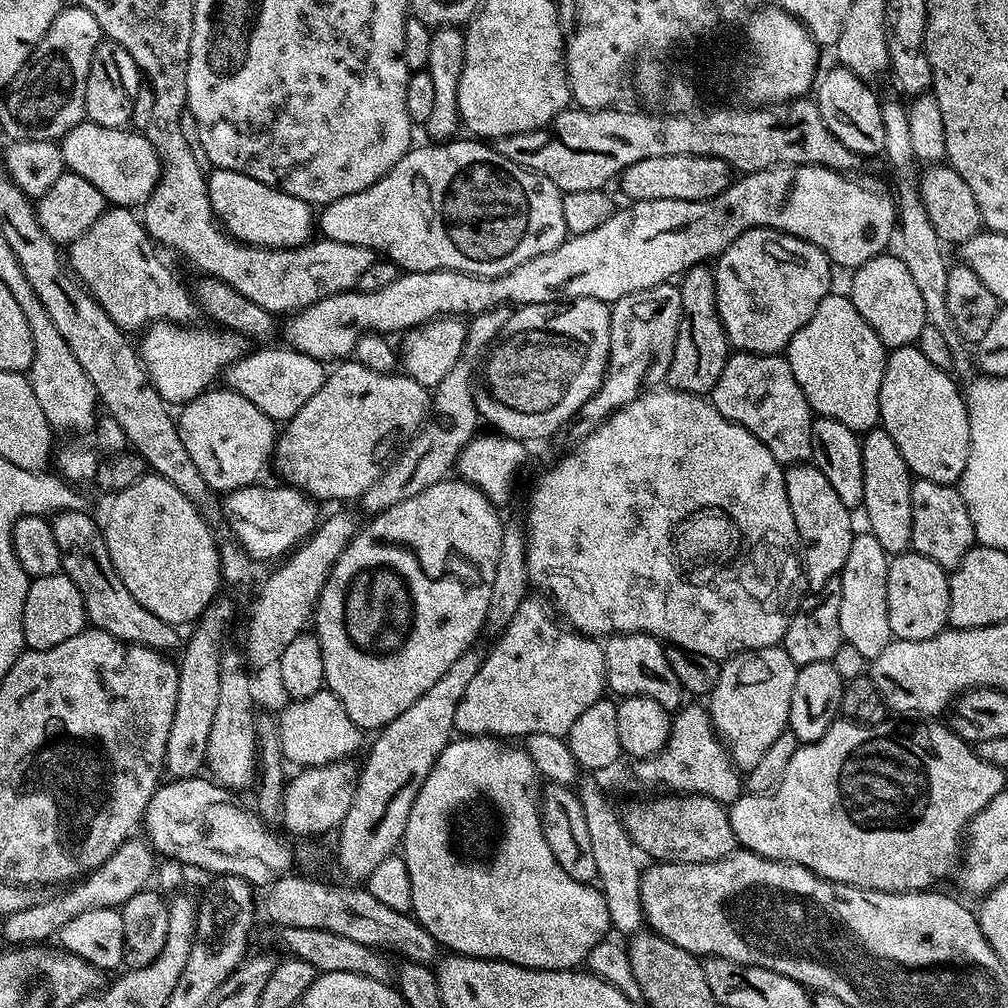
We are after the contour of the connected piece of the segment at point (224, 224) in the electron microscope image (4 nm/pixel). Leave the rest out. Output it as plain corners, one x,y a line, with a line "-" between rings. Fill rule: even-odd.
212,168
207,173
208,197
221,228
241,244
253,244
255,248
301,248
314,236
313,205
302,202
276,188
258,182
238,170

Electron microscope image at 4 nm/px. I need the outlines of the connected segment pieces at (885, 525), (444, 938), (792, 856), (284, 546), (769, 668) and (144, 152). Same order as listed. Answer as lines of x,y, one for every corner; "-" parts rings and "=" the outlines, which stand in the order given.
883,426
871,428
863,433
862,482
864,483
864,503
862,512
868,515
867,531
878,538
882,550
889,554
907,552
912,547
912,519
910,518
910,494
912,493
912,471
906,466
906,458
894,446
894,438
=
470,736
453,739
442,750
442,754
434,762
430,774
420,785
416,797
410,806
408,821
404,826
402,855
406,862
406,870
410,874
410,890
412,891
411,911
414,919
436,939
441,949
462,956
476,956
480,960
505,960
523,968
536,968
539,972
562,972
575,969
587,961
590,950
609,935
608,911
605,908
604,895
592,884
580,884
554,858
550,846
540,826
540,810
538,807
538,773
532,759
523,747
511,748
511,743
501,742
491,736
=
837,718
832,725
812,744
800,744
790,758
781,782
772,792
760,795
741,794
728,808
728,821
736,835
737,845
741,849
753,852
767,860
784,860
787,864
801,864
824,880
833,880
839,884
854,884
857,888
873,888
879,892
922,892
931,889
944,872
957,867
962,852
962,837
968,823
980,813
999,792
1006,788
1006,773
1001,768
986,762
979,751
972,748
960,736
955,736
944,724
936,724
932,718
912,718
909,724
899,724
896,720
885,718
879,724
858,724
847,718
=
259,483
249,484
223,497
225,518
234,539
256,562
285,557
312,535
318,523
317,501
307,492
291,486
260,487
=
783,646
750,648
723,661
718,686
714,686
706,707
716,735
741,773
754,770
766,750
786,731
797,667
=
85,119
59,141
65,169
98,186
109,205
135,209
143,206
156,188
160,177
160,159
147,135
140,130
107,128

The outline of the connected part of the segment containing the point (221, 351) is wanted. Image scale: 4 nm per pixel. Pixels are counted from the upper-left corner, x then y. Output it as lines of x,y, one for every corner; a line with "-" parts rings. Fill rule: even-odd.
167,322
149,324
141,335
145,336
141,338
140,344
138,340
140,359
148,369
148,377
169,406
183,406
209,391
213,387
212,379
215,376
217,379
228,365
245,355
245,341
237,333
227,330
207,332
204,328
196,327

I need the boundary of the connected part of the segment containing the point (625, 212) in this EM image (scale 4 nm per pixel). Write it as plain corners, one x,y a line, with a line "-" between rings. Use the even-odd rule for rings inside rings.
786,164
779,168
767,168
766,170
758,170
757,172
743,173
729,188
722,190
722,194
718,194
712,200
675,200
674,198
658,198
657,200
634,200
627,206
629,208
617,207
613,211
610,218
606,218
606,222
602,222
602,226
597,226
595,230
586,230
569,235
554,250
550,250
546,254
538,254
538,258
530,258
530,262
522,262
522,266
514,266
514,270
510,270
501,276
471,276
465,272
451,272
450,270
430,270
429,272
404,272
397,275
394,282
390,282
390,286
382,286
382,290
374,290
373,292
339,292
333,296
314,302
310,306
301,308
298,312
293,312
287,317
288,320
284,326
282,324
282,332
284,328
283,343
289,348
293,348
295,352
302,354
310,354
310,358
321,362
340,362
345,358
351,357
359,342
362,334
379,333
389,334
388,332
397,332
403,334
410,328
417,328
420,324
425,324
427,320
438,320
441,316
454,316
457,318
468,318
478,312
484,312
487,308
493,308
499,304
510,304
513,306
523,306
526,304
555,304
569,300
577,300
578,298
594,298
611,302
622,298
626,294
634,294
638,290
650,290
650,286
658,286
675,281
677,278
683,277
689,268
693,268
696,264
704,264
713,258
719,257
720,253
726,250
726,246
730,246
730,242
734,242
734,238
741,236
746,230
754,230
755,228
773,228
779,232
785,232
791,236
802,238
806,242
810,242
814,246
818,246
818,250
822,250
827,254
829,261
837,269
848,268
847,270
855,270
861,268
866,262
870,262
870,258
881,255
885,251
884,248
888,243
893,243
894,233
898,228
898,217
896,215
896,205
893,197
883,192
880,188
871,188
868,184
863,184
857,177
852,174
836,172
832,168
824,168
821,164

